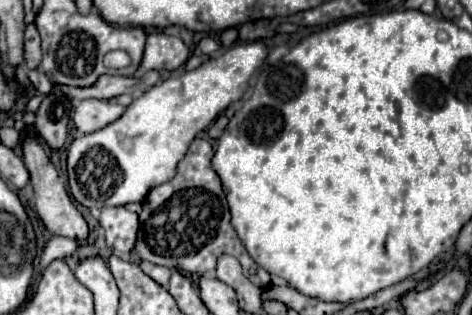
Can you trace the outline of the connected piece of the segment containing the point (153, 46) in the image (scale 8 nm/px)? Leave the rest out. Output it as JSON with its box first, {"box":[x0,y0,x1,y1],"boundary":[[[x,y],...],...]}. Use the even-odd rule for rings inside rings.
{"box":[133,32,189,78],"boundary":[[[153,32],[147,36],[143,60],[133,74],[135,78],[141,78],[149,70],[167,70],[173,72],[181,68],[189,58],[189,48],[183,44],[177,36],[167,36],[163,32]]]}

